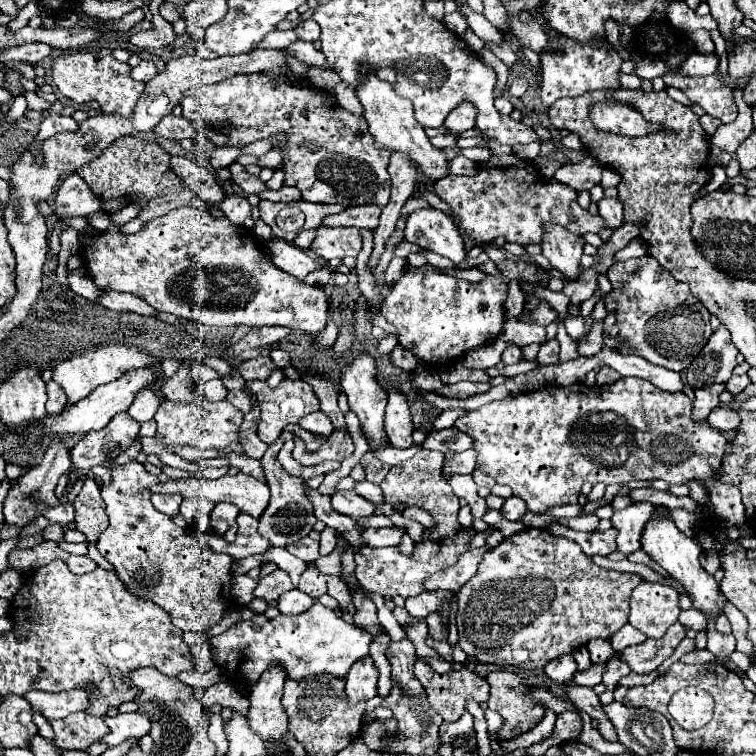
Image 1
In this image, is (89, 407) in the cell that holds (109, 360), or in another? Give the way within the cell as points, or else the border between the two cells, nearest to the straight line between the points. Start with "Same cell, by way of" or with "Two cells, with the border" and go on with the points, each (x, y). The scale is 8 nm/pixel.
Two cells, with the border (66, 407), (71, 407), (72, 404), (82, 401), (85, 397), (98, 390), (101, 385), (112, 383), (120, 379), (127, 371), (136, 369)

